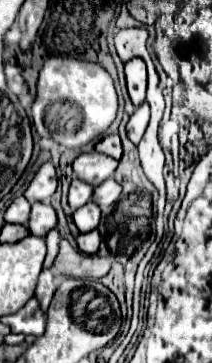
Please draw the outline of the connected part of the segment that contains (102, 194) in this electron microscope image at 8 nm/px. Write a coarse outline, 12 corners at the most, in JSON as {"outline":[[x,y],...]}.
{"outline":[[114,178],[94,188],[92,200],[108,208],[118,200],[122,186]]}

